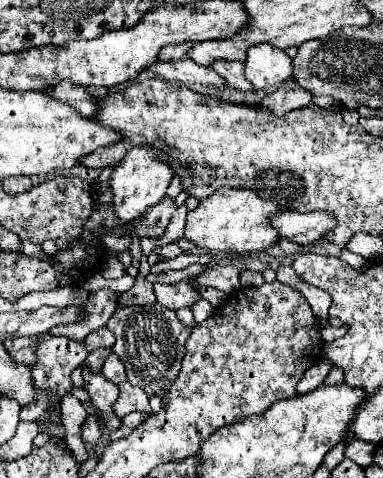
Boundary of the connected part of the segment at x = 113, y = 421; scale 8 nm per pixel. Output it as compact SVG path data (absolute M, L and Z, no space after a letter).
M83 370L83 378L85 378L85 390L91 396L91 404L95 406L101 424L107 430L117 430L121 426L121 418L113 414L113 404L119 398L119 388L105 376L93 374L89 370Z

